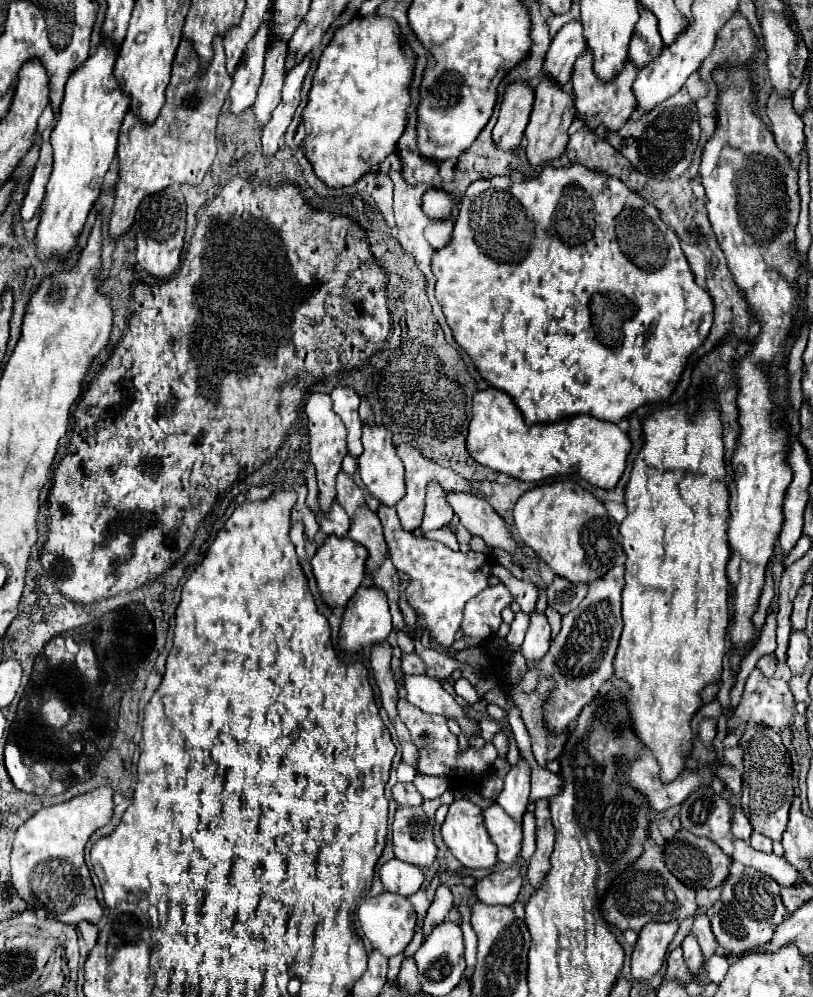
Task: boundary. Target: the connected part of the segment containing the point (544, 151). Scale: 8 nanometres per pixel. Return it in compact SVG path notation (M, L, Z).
M550 78L540 80L538 88L536 88L536 100L532 106L532 114L530 114L530 122L526 126L526 158L530 168L538 168L544 162L556 160L564 154L566 144L568 144L568 128L574 120L574 102L572 102L572 94L564 92L558 84L554 84Z

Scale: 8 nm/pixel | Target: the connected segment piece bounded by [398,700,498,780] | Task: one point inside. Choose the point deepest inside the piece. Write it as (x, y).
(439, 756)

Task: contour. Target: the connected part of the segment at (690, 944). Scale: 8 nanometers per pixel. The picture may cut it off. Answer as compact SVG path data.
M686 936L686 940L682 942L682 950L684 950L684 962L688 962L688 970L692 972L692 980L698 980L698 972L702 968L702 952L700 946L696 942L694 936Z

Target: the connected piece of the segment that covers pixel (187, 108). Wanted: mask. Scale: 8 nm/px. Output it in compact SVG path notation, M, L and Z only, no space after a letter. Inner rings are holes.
M216 38L214 58L208 70L202 76L192 74L186 82L178 84L186 72L198 72L198 56L192 52L192 46L188 48L188 44L182 42L174 58L172 80L166 88L166 102L156 122L146 126L132 112L126 114L118 136L118 182L114 188L114 208L108 226L110 238L116 240L130 230L136 208L146 196L160 192L170 184L194 186L202 182L216 158L216 120L232 86L232 76L226 72L224 60L222 40Z

